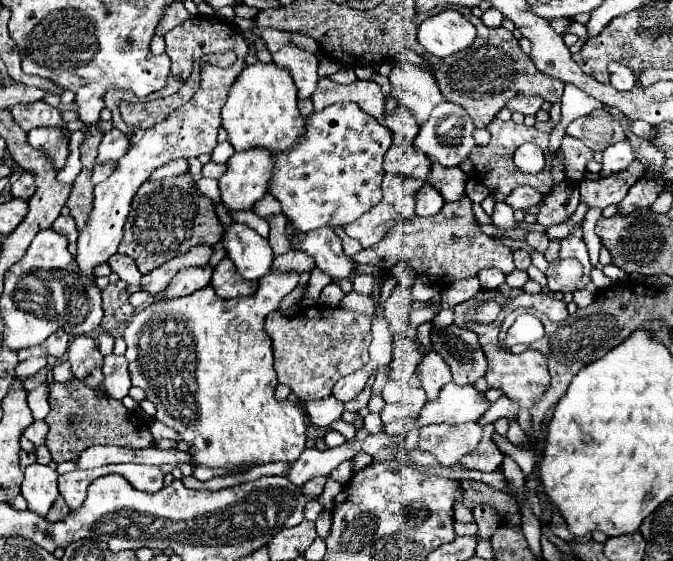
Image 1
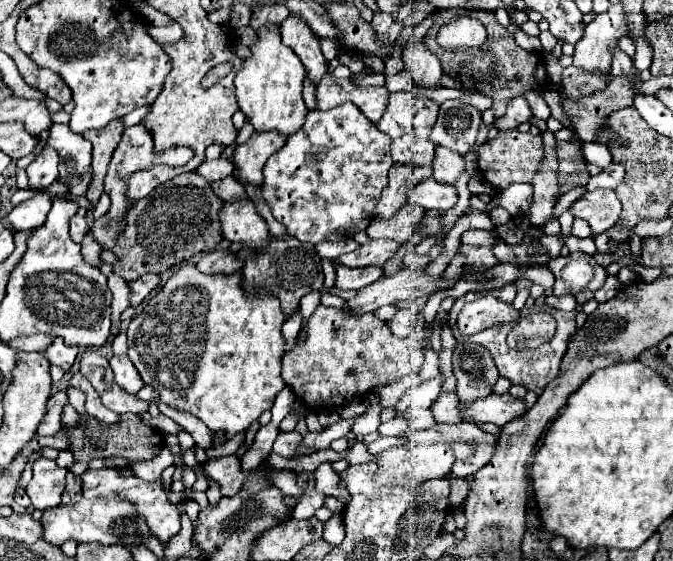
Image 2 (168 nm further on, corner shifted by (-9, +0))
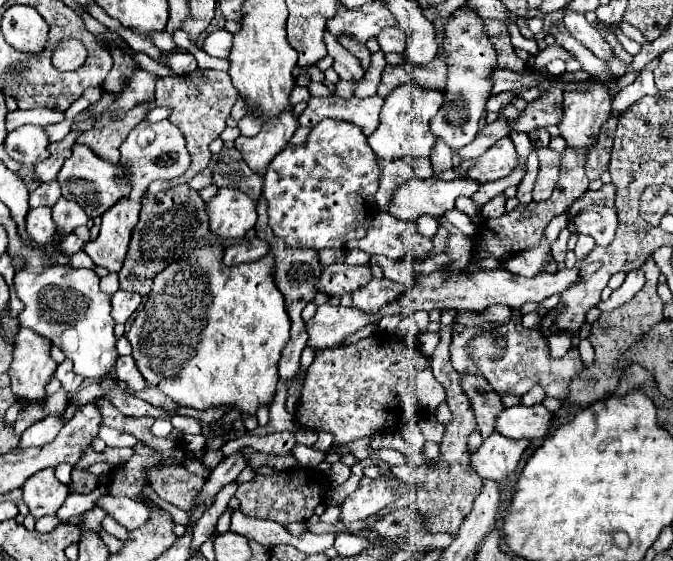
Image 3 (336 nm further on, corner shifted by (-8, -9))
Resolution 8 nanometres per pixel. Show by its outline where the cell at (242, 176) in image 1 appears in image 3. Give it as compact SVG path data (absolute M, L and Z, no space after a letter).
M286 110L284 114L280 114L280 118L276 118L276 122L264 122L262 130L254 138L246 136L236 138L234 146L244 156L246 164L254 172L260 172L272 162L272 158L280 150L286 148L296 128L298 128L298 118L292 114L292 110Z

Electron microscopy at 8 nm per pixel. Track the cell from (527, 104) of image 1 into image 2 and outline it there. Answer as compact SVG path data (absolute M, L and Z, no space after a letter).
M515 97L509 101L507 105L507 113L495 121L495 127L497 129L513 129L525 121L529 121L533 117L531 113L531 107L527 103L525 97Z

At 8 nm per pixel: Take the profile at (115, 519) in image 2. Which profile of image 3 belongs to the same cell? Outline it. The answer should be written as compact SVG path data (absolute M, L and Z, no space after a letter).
M96 506L96 508L92 508L90 512L86 512L86 514L82 516L82 526L84 526L86 530L98 532L100 526L102 526L102 518L104 518L104 516L106 516L104 510L100 510L100 506Z

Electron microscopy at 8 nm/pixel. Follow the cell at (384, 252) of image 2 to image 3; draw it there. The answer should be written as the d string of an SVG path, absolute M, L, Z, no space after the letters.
M332 264L322 270L318 280L318 292L326 296L344 296L354 290L366 286L372 280L370 266L348 266L348 264Z

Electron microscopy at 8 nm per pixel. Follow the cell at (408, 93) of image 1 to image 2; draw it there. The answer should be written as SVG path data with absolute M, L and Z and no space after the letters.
M425 45L404 47L402 60L417 87L425 91L435 91L441 87L441 77L443 77L441 63Z

